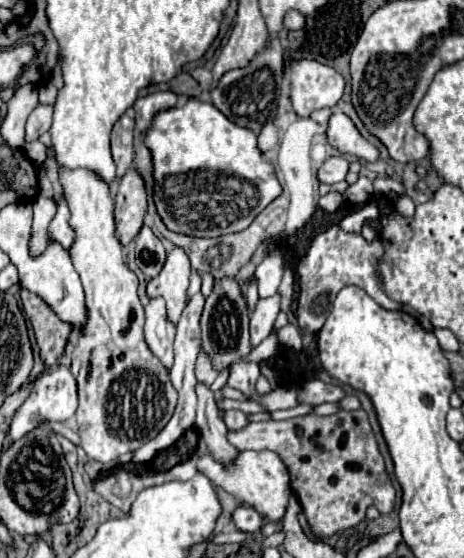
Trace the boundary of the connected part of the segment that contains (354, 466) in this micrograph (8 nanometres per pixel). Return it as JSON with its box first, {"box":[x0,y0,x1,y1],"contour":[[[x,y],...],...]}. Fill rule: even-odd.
{"box":[228,409,394,539],"contour":[[[362,409],[358,411],[338,411],[328,417],[304,415],[288,421],[266,421],[266,423],[246,423],[240,431],[228,431],[228,441],[236,449],[270,449],[276,451],[288,467],[290,487],[296,493],[312,531],[324,539],[336,531],[344,531],[362,523],[366,507],[374,505],[382,515],[394,509],[394,487],[386,475],[384,459],[378,451],[374,433],[370,429],[368,417]]]}

